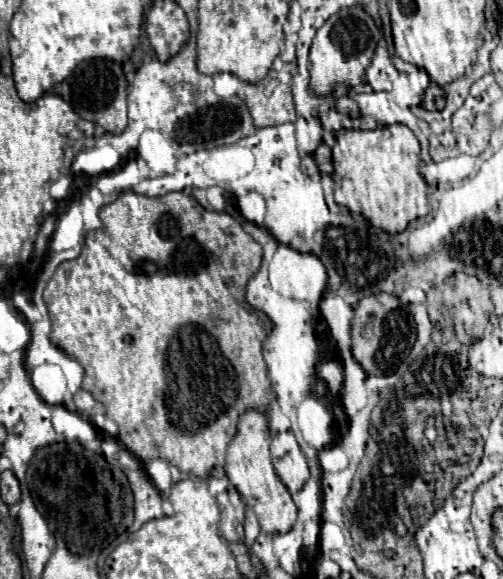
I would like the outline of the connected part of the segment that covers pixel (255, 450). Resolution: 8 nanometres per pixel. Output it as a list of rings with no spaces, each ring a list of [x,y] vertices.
[[[250,410],[240,416],[238,434],[228,446],[226,454],[226,476],[229,481],[227,490],[238,490],[242,500],[252,506],[254,514],[258,516],[258,522],[264,532],[268,534],[284,534],[292,528],[296,520],[296,506],[290,498],[290,492],[282,484],[282,480],[276,476],[272,460],[270,460],[270,418],[268,414]]]

